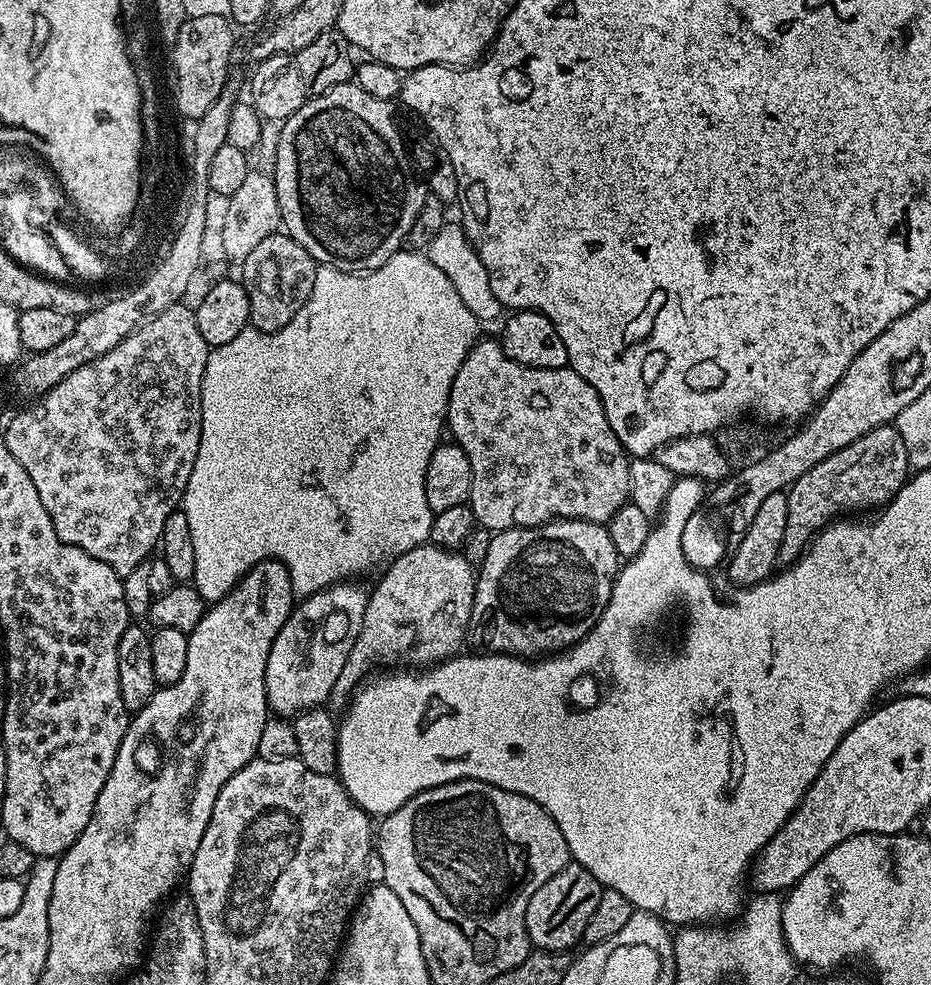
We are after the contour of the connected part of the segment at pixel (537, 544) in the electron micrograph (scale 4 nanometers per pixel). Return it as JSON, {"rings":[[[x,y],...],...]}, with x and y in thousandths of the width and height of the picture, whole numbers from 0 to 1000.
{"rings":[[[594,526],[586,532],[580,532],[576,536],[552,535],[542,540],[534,540],[530,543],[521,569],[513,574],[511,587],[511,602],[509,603],[509,615],[507,626],[503,632],[502,649],[507,650],[508,659],[519,660],[524,664],[540,664],[542,666],[562,666],[564,668],[580,668],[585,664],[605,662],[607,658],[613,658],[628,646],[647,627],[647,619],[651,619],[651,611],[655,611],[657,602],[657,590],[664,580],[664,565],[660,558],[660,550],[655,550],[655,542],[648,532],[639,532],[633,528],[603,528]]]}

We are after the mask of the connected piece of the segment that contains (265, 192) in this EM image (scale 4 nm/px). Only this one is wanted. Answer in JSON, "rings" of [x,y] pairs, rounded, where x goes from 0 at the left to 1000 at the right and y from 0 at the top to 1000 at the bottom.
{"rings":[[[269,173],[259,191],[244,200],[242,213],[226,213],[216,247],[216,262],[220,269],[249,268],[251,272],[261,268],[264,259],[273,254],[290,237],[300,232],[301,210],[299,209],[295,182],[281,175]]]}

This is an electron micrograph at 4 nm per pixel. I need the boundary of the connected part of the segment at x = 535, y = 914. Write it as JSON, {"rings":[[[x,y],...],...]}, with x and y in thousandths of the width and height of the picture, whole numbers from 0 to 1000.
{"rings":[[[611,875],[599,887],[595,887],[569,912],[565,920],[565,944],[567,956],[573,963],[586,966],[610,966],[627,953],[629,936],[634,936],[634,928],[642,921],[650,901],[634,887],[624,877]]]}

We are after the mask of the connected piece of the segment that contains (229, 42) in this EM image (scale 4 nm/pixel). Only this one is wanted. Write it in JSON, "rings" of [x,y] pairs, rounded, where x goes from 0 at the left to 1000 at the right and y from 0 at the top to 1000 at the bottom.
{"rings":[[[223,12],[220,16],[203,15],[191,34],[190,42],[183,49],[185,69],[189,72],[189,110],[195,119],[203,123],[212,123],[221,116],[232,101],[243,93],[241,84],[245,81],[245,68],[249,65],[249,52],[253,49],[253,37],[249,34],[251,24],[244,15],[235,16],[232,12]]]}

